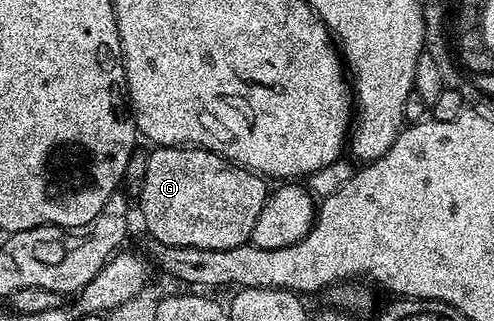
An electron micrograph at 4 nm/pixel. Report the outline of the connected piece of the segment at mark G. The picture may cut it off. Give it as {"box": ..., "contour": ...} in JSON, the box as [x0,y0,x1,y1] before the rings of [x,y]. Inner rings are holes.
{"box":[139,146,269,248],"contour":[[[161,146],[152,149],[152,154],[147,158],[147,167],[143,170],[143,187],[139,190],[139,210],[143,213],[143,222],[147,225],[147,230],[152,235],[154,241],[166,246],[188,246],[189,248],[237,248],[248,245],[251,241],[253,224],[257,224],[257,216],[261,216],[261,208],[265,204],[269,193],[269,186],[260,175],[246,170],[243,166],[237,166],[234,162],[228,162],[220,154],[214,154],[212,150],[202,148],[184,148],[182,146]]]}

